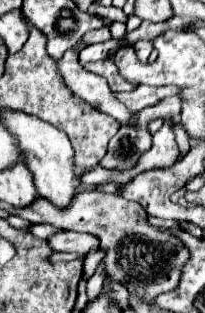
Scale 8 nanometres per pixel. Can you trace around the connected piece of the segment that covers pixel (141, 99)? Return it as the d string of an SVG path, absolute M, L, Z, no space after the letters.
M138 86L138 88L132 90L132 92L122 92L122 94L118 94L118 98L122 98L122 102L124 102L130 110L140 112L142 108L154 106L154 104L160 102L162 98L172 96L172 94L178 94L178 92L180 92L180 88L176 88L176 86L164 86L164 88Z

